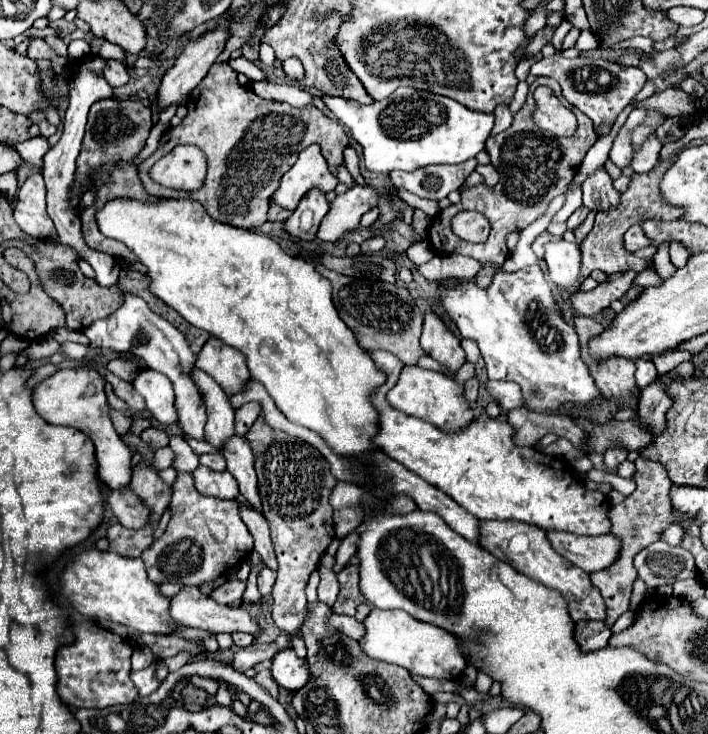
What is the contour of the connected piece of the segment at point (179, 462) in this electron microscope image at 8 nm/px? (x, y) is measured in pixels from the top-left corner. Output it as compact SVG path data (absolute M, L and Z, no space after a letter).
M172 437L170 439L170 449L174 451L174 469L178 471L178 473L192 473L198 465L200 465L200 461L198 461L198 455L190 449L190 445L186 443L186 439L182 439L182 437Z

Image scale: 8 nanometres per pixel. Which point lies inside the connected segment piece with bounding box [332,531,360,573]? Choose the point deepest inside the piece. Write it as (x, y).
(348, 545)

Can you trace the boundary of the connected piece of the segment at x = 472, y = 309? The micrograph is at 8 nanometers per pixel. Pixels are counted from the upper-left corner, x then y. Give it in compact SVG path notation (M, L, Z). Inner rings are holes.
M538 265L520 269L516 273L498 271L492 277L492 283L488 287L480 287L476 283L476 277L472 277L472 279L456 279L456 277L440 279L438 287L436 287L436 299L442 303L448 317L456 323L460 335L476 341L480 355L486 363L488 379L514 381L520 385L526 409L530 409L534 413L550 415L558 409L558 405L562 405L566 401L584 405L590 399L600 395L598 387L592 381L588 365L580 357L576 329L564 321L562 311L552 295L550 283L546 281L546 275Z

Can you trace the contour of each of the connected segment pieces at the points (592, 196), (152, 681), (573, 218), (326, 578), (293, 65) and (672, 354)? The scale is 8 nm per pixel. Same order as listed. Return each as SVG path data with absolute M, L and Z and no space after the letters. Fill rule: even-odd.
M598 169L582 183L584 205L590 211L610 211L620 205L620 191L614 189L612 179L604 169Z
M156 665L132 673L132 683L134 683L136 689L138 689L138 697L148 697L152 691L158 689L160 683L158 683L158 679L156 679L156 675L154 675L154 669L156 669Z
M582 205L580 209L576 209L576 211L568 217L568 221L566 221L568 229L570 229L570 231L576 231L576 229L584 223L584 219L586 219L586 215L588 215L588 213L590 213L590 211L588 211L584 205Z
M319 566L317 569L320 575L320 585L318 585L318 601L326 603L328 607L334 605L338 597L338 581L336 575L330 573L330 569Z
M288 59L286 63L282 63L282 67L284 67L286 77L288 77L292 83L298 83L298 81L302 79L302 75L304 75L304 67L300 65L298 59Z
M668 351L664 355L658 355L652 359L652 363L656 365L656 371L662 375L662 373L668 373L670 369L674 369L676 365L680 365L682 361L688 361L692 355L688 351Z

